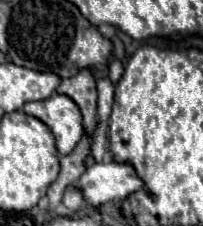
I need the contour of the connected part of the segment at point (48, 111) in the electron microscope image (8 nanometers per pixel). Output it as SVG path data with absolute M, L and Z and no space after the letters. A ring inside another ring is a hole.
M52 94L40 102L28 102L24 112L36 116L52 130L60 154L70 154L84 134L80 108L66 94Z

